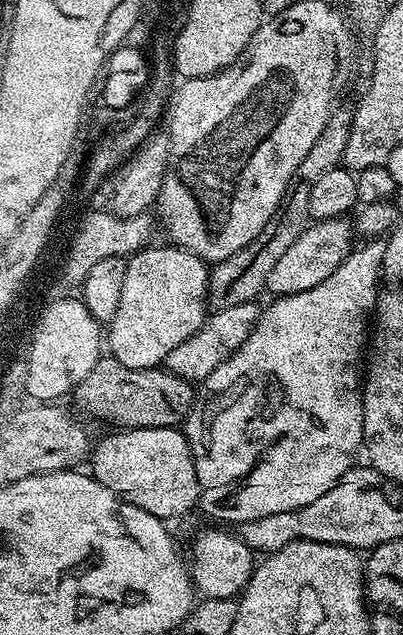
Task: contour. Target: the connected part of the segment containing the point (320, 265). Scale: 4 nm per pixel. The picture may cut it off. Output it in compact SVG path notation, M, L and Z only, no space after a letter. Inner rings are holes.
M351 219L317 220L309 223L298 242L294 242L294 246L290 246L290 250L278 258L274 270L270 270L267 291L272 292L273 297L289 296L310 290L318 286L318 282L326 282L326 278L330 278L330 274L334 274L334 270L338 270L338 266L342 266L344 259L354 250L352 238L354 239L354 229Z

